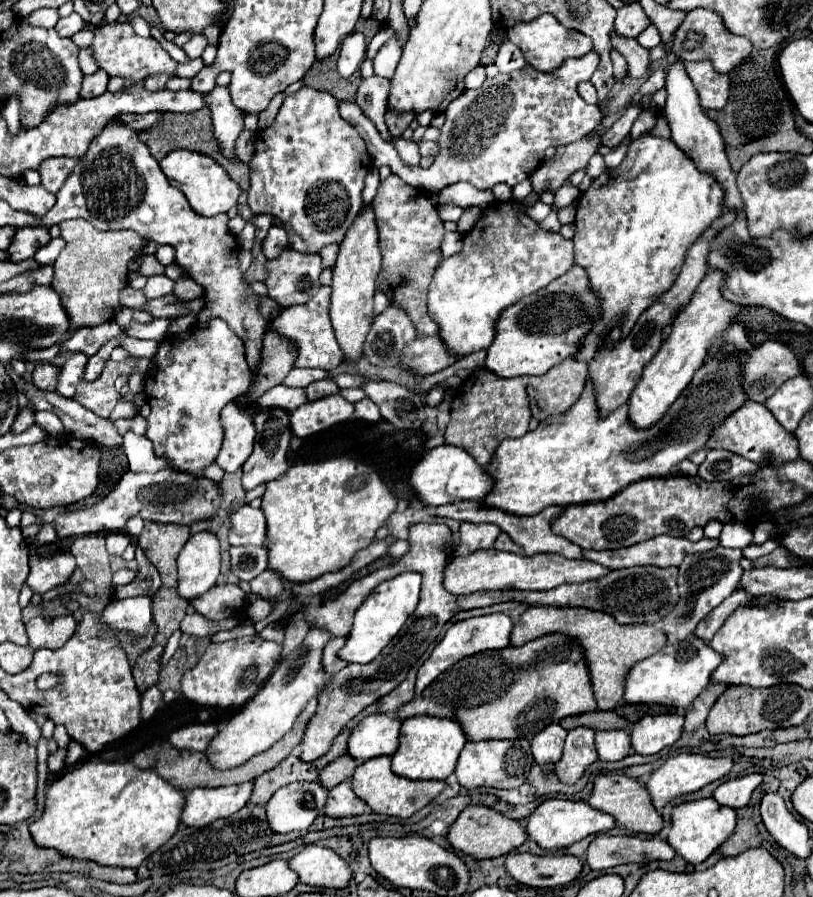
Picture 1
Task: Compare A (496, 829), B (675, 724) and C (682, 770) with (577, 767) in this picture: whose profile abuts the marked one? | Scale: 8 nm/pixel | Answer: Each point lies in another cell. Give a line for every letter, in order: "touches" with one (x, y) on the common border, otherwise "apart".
A: apart
B: apart
C: apart

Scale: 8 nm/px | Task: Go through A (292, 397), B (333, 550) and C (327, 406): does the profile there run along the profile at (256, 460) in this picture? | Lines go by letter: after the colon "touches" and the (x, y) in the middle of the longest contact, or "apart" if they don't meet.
A: touches (273, 409)
B: touches (279, 477)
C: touches (290, 426)

